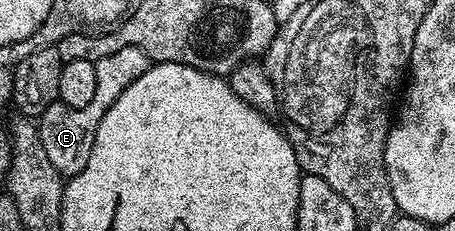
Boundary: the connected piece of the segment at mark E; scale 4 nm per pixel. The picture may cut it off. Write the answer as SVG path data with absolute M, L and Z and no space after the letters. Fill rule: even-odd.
M124 46L116 50L116 54L108 54L108 58L100 58L95 63L96 70L96 94L86 106L80 109L73 108L61 102L56 102L44 110L44 114L37 121L40 142L44 142L44 150L52 161L52 166L63 178L69 178L80 174L84 166L88 166L88 154L92 154L92 146L96 138L96 130L100 126L100 118L120 98L120 94L140 74L144 74L152 66L151 58L144 54L142 48L136 46Z

